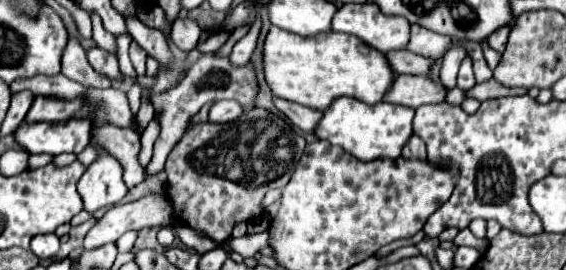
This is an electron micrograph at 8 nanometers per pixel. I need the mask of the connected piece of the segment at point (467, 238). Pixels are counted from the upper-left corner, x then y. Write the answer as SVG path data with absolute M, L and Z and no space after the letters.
M465 228L465 230L461 230L461 232L453 238L453 244L455 244L455 246L473 246L473 248L477 248L477 250L481 252L483 248L487 248L489 240L487 240L487 238L477 240L477 238L471 234L471 230Z

